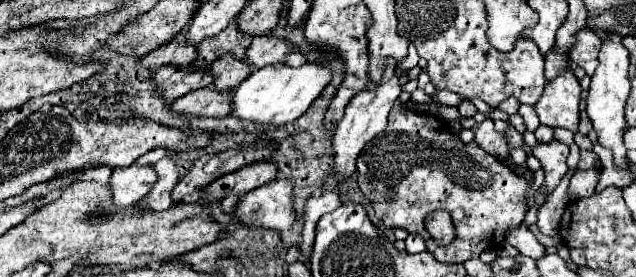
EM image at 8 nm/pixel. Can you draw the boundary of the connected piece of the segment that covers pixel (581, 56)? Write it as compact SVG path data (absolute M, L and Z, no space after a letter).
M586 28L586 30L582 30L582 34L578 34L574 52L570 52L570 60L574 64L578 64L580 68L584 68L588 76L592 76L596 66L598 66L598 50L600 50L600 46L602 46L600 36Z

